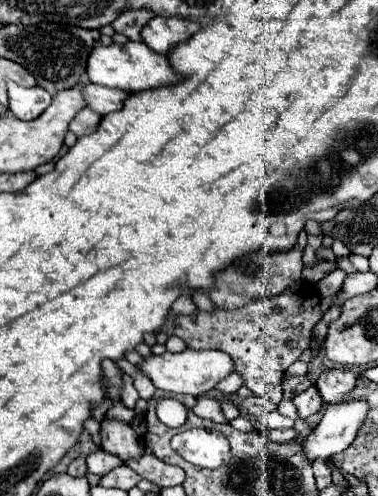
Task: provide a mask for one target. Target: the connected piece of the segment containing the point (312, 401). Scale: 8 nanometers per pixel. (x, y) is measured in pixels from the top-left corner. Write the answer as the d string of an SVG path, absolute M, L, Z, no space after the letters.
M316 387L306 389L304 393L296 395L292 401L294 401L296 409L298 409L300 419L306 419L306 417L314 415L314 413L322 407L322 399L320 399L320 393L318 393L318 389L316 389Z

